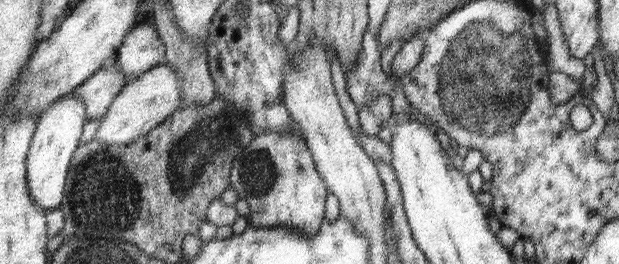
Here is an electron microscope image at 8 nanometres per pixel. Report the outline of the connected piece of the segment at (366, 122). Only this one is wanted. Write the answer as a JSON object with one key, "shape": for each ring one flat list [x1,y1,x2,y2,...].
{"shape":[[378,95,376,99,372,99,372,103,368,107,358,109,362,132,368,136,377,136,385,125,391,125,394,115,390,95]]}

